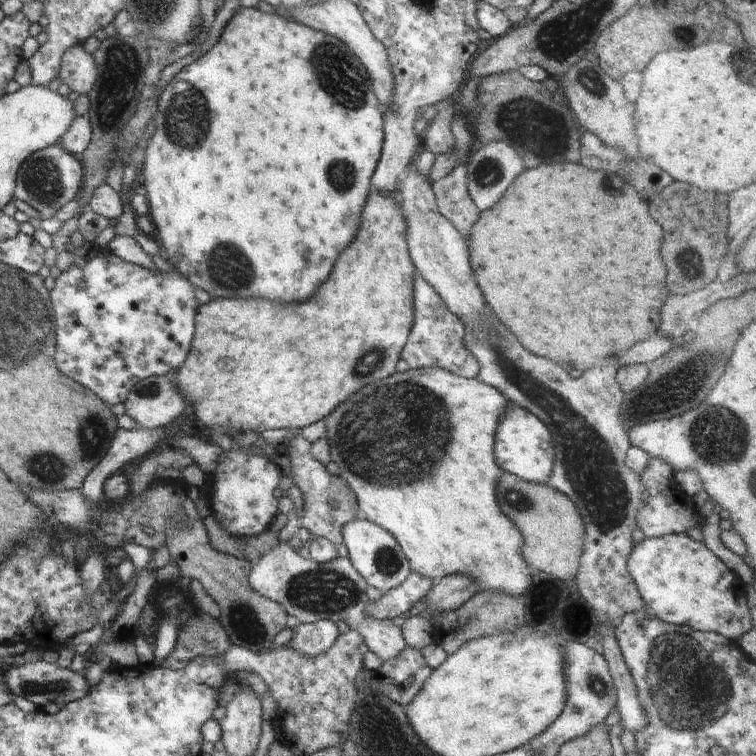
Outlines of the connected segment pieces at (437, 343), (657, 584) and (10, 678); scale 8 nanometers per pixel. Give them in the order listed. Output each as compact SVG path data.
M417 272L414 273L412 294L414 294L414 302L412 302L414 322L400 358L407 362L410 369L442 368L462 378L477 378L478 362L470 356L470 350L466 350L464 346L462 321L450 312L450 308L440 298L440 294Z
M685 533L646 537L643 542L635 545L630 554L628 570L650 613L662 621L688 626L693 630L709 631L732 641L738 641L753 629L746 582L718 559L704 543L696 542Z
M30 662L17 667L10 668L3 677L6 688L16 697L27 698L35 704L38 709L43 709L50 703L63 706L68 702L73 702L86 696L91 688L84 678L84 675L76 674L69 668L61 668L57 663L49 664L48 662Z

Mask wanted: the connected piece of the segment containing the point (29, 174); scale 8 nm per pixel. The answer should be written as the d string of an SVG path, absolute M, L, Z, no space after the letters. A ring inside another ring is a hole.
M55 143L53 146L30 154L22 162L16 178L12 201L22 200L34 206L42 214L42 219L52 219L58 208L62 208L64 204L76 198L76 192L82 186L83 175L80 162L64 150L59 143Z

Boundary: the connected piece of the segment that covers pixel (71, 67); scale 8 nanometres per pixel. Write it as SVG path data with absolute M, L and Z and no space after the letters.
M81 44L72 46L66 50L58 79L70 90L79 95L88 95L88 92L97 82L98 69L92 54L87 53Z

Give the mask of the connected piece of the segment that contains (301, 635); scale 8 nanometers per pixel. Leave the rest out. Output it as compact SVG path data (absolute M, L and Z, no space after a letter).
M321 619L314 623L300 623L292 630L290 646L304 656L316 656L330 649L336 642L339 630L332 620Z

